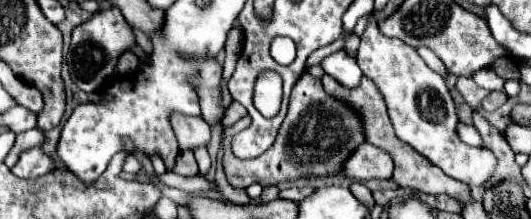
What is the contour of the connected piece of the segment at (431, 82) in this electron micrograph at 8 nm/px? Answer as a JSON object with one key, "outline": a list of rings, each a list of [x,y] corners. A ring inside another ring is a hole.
{"outline":[[[371,19],[369,27],[361,35],[357,65],[361,67],[363,75],[373,79],[373,83],[381,91],[395,135],[401,141],[433,161],[449,177],[471,187],[485,187],[485,183],[495,173],[497,157],[489,149],[471,147],[459,139],[459,115],[445,79],[427,67],[417,49],[403,43],[401,39],[385,37],[383,33],[379,33],[375,19]]]}

